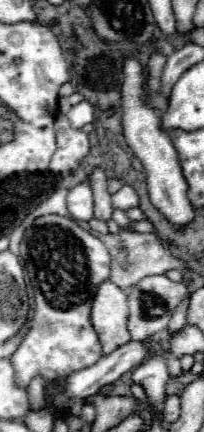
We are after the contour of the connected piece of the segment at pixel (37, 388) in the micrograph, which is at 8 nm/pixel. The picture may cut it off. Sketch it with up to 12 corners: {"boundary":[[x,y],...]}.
{"boundary":[[34,378],[28,396],[30,408],[40,410],[44,402],[42,378]]}

